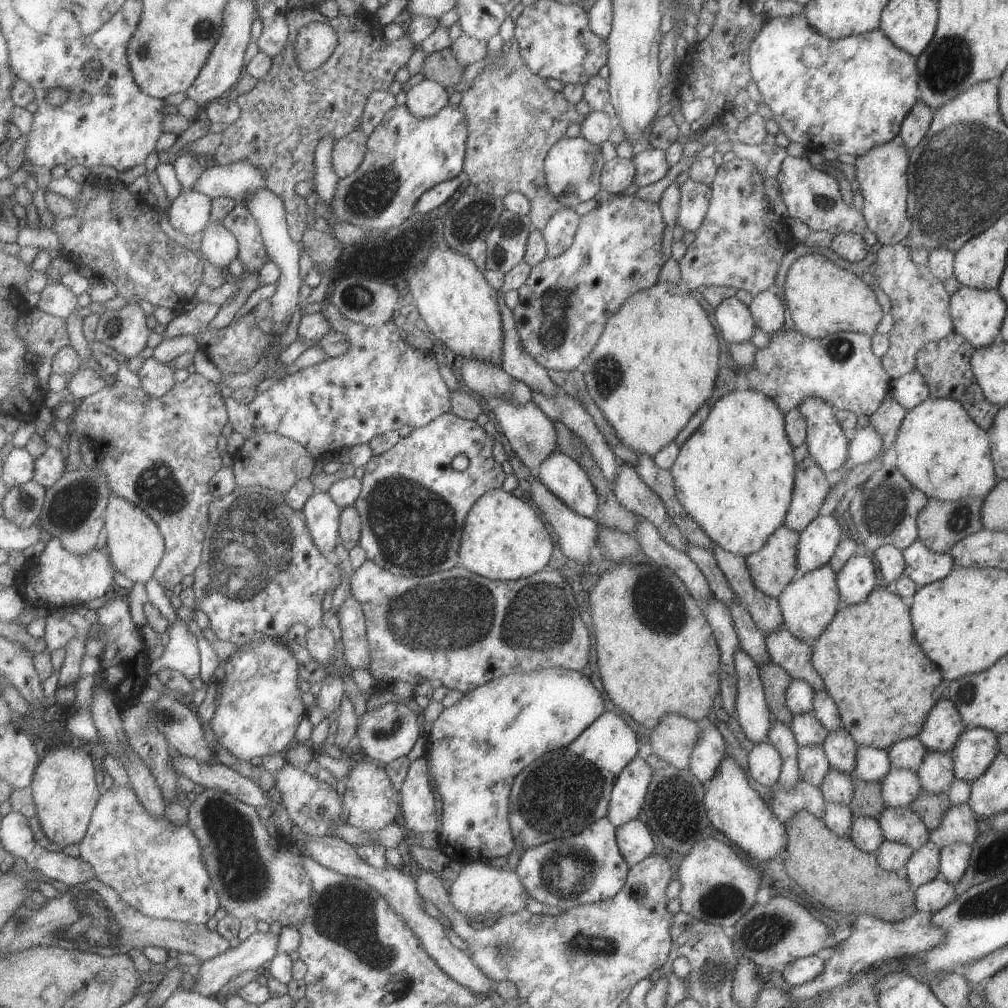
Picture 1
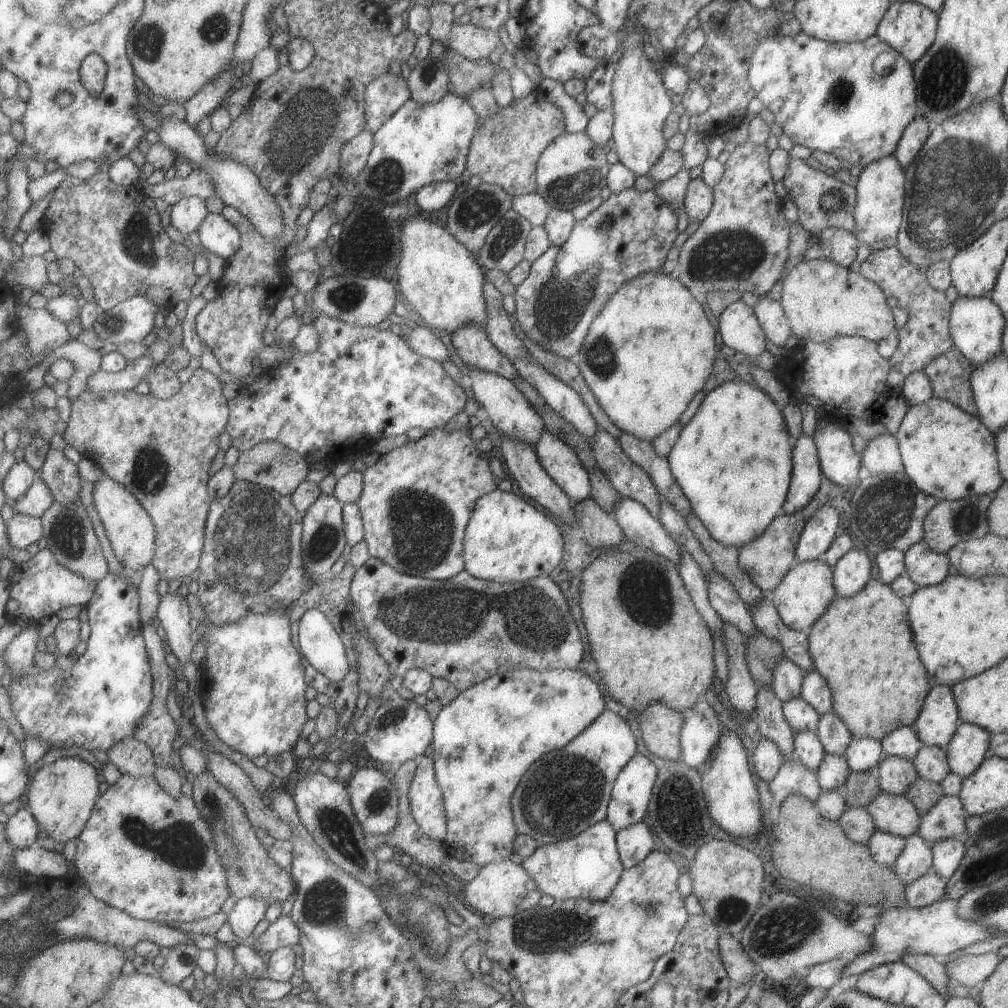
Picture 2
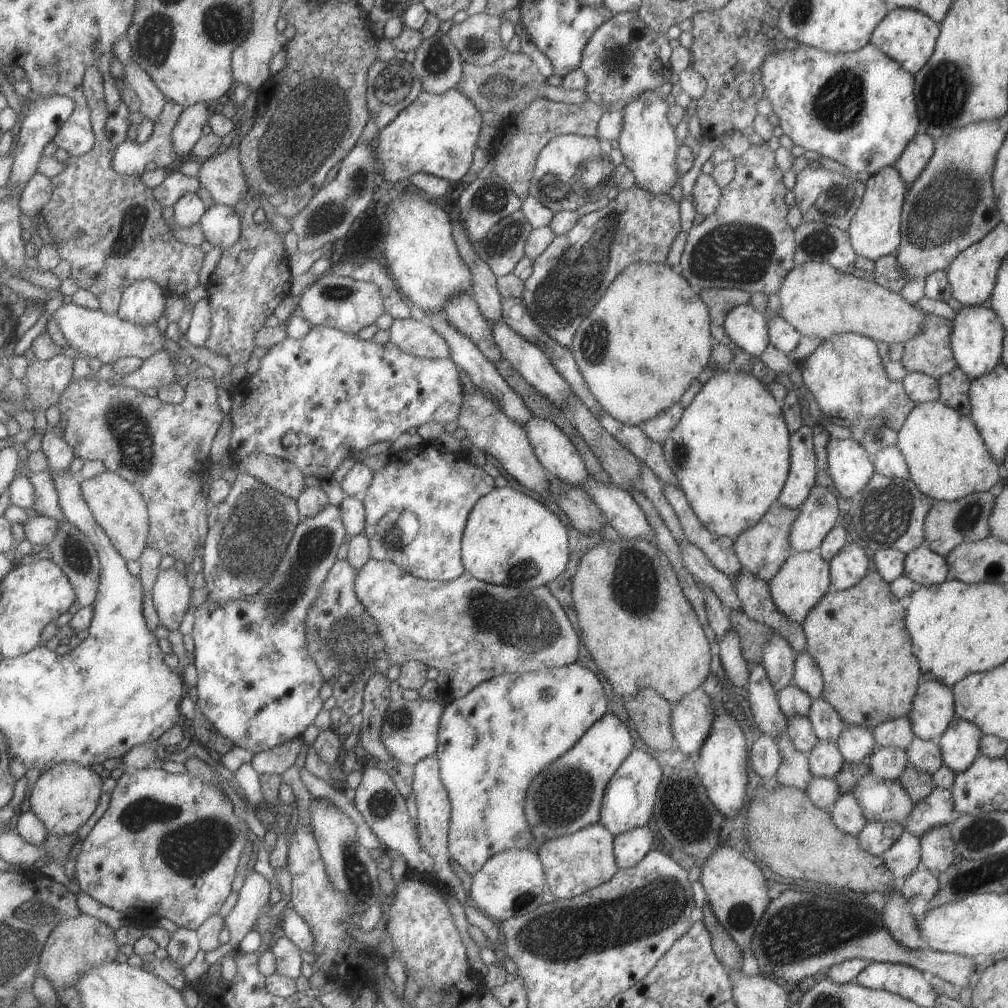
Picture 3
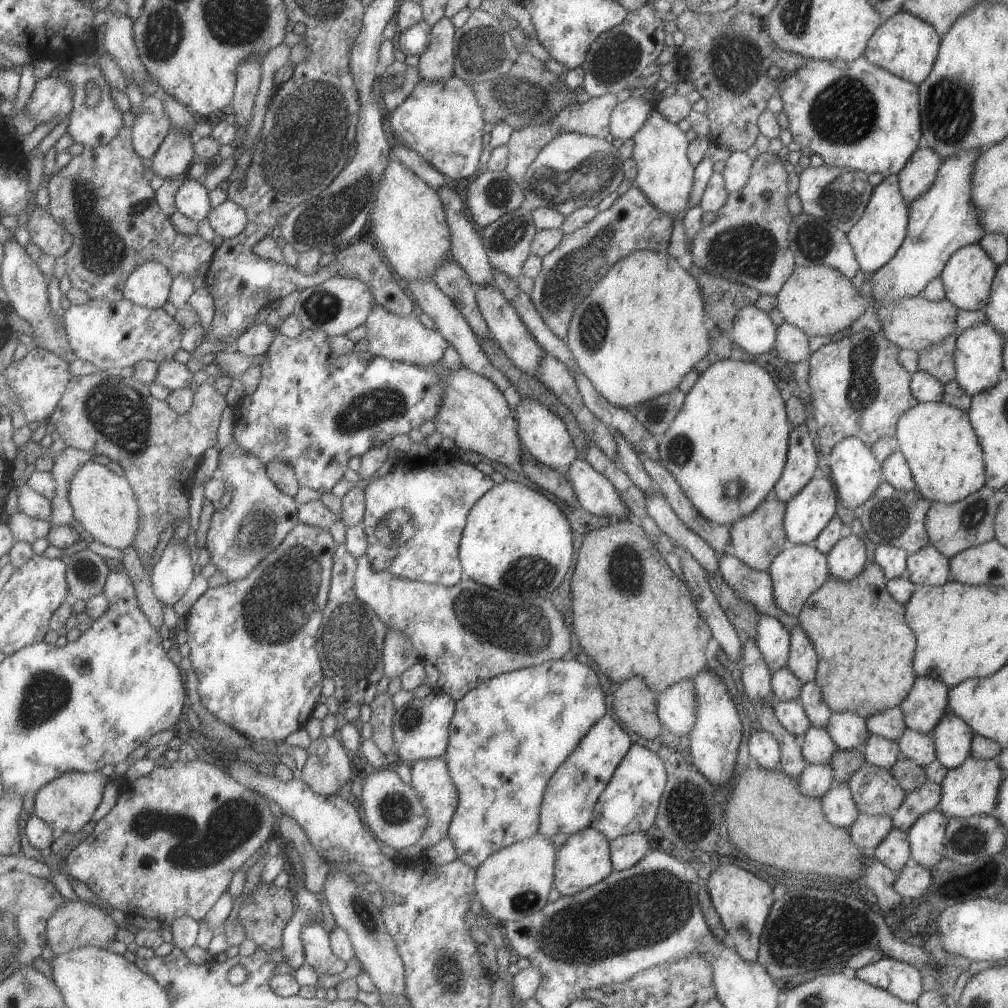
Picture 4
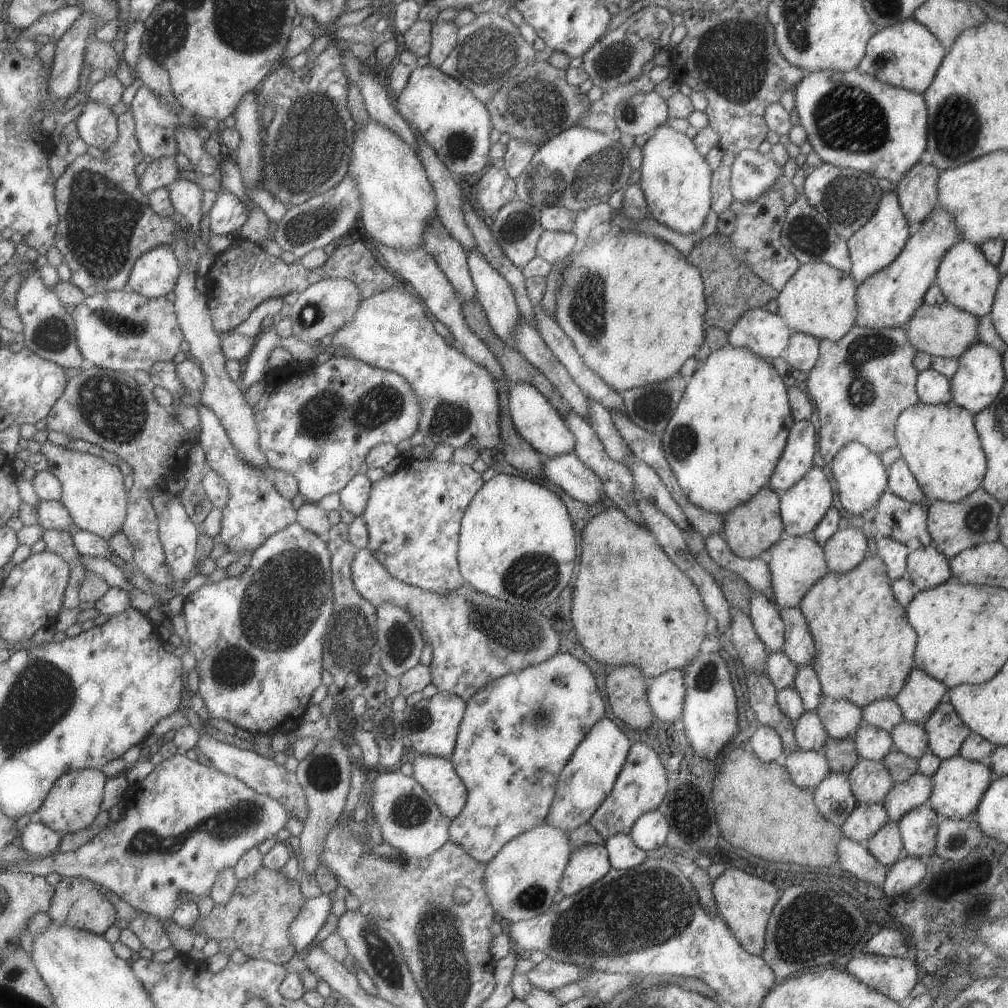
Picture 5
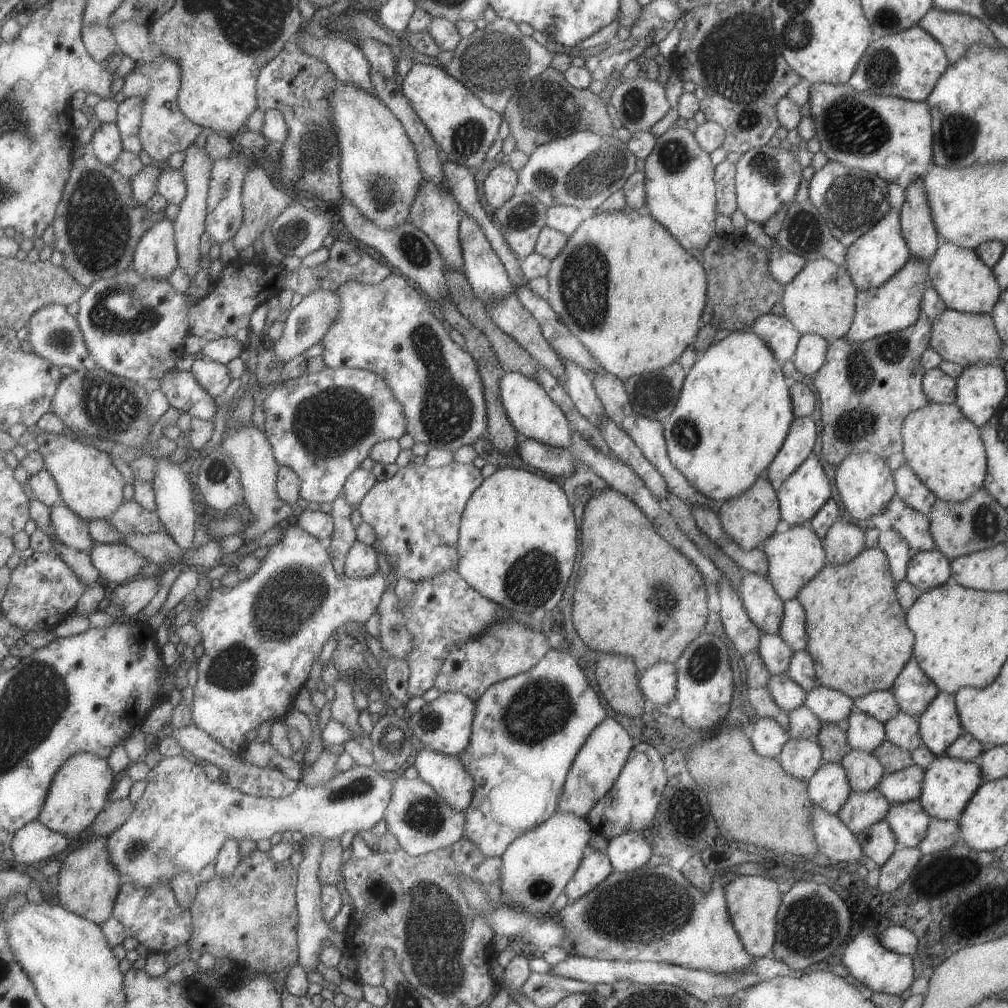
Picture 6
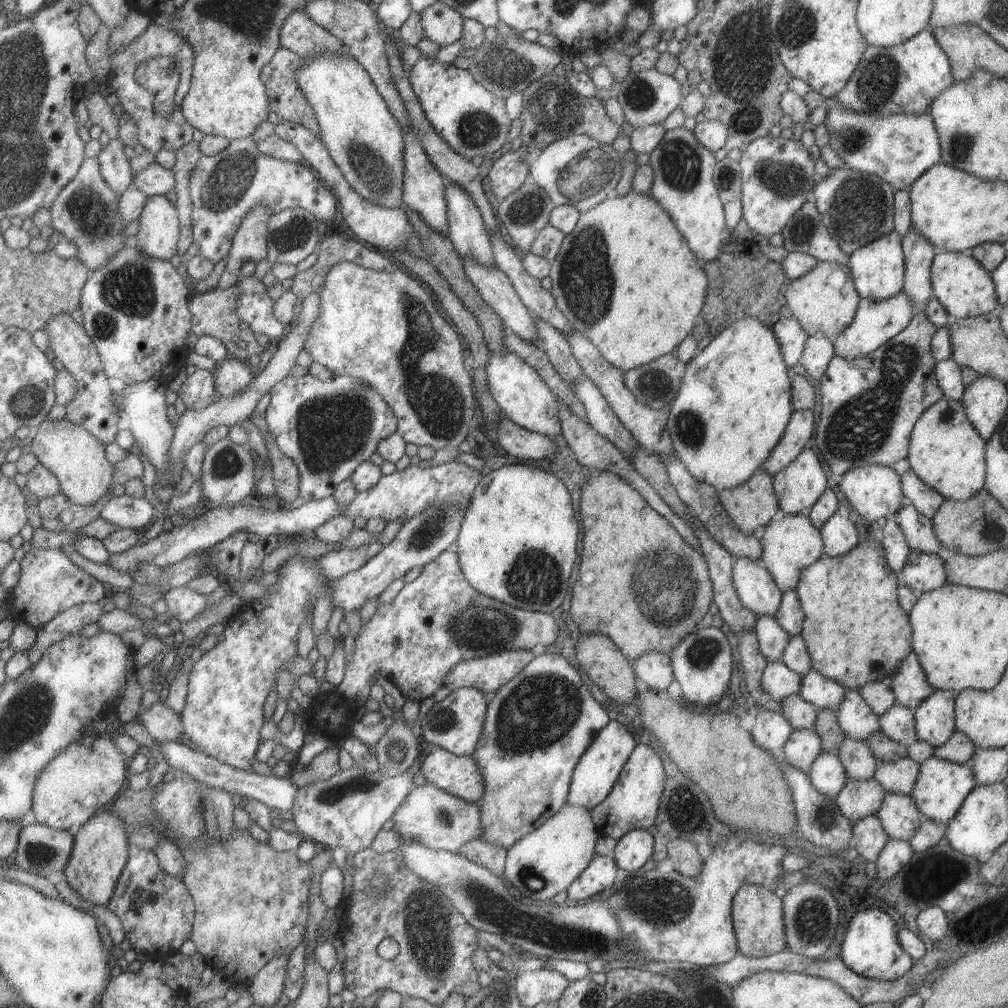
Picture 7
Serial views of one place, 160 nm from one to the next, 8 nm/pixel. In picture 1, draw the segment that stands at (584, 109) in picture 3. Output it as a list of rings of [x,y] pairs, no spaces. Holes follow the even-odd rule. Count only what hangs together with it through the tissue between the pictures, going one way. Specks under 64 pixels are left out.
[[[511,40],[510,49],[506,53],[501,53],[501,51],[493,53],[488,52],[486,55],[486,63],[484,67],[477,73],[477,76],[471,81],[471,86],[466,88],[466,91],[461,93],[461,98],[457,106],[459,110],[463,113],[467,123],[467,138],[465,143],[465,152],[464,152],[464,161],[462,166],[462,176],[466,178],[476,190],[480,193],[490,194],[494,197],[505,196],[508,192],[517,191],[520,192],[525,198],[529,201],[530,207],[528,210],[527,216],[531,221],[531,224],[539,232],[545,228],[547,221],[559,210],[565,209],[566,206],[563,203],[560,203],[557,199],[554,198],[554,194],[548,189],[546,185],[546,180],[544,179],[544,155],[547,154],[547,151],[554,145],[554,143],[559,140],[567,127],[570,124],[580,124],[583,120],[583,115],[577,113],[577,110],[574,107],[574,104],[571,104],[564,96],[562,91],[555,92],[552,89],[549,89],[545,85],[543,77],[537,76],[534,72],[531,72],[527,65],[524,63],[524,60],[521,58],[520,52],[518,51],[517,43],[514,40]]]

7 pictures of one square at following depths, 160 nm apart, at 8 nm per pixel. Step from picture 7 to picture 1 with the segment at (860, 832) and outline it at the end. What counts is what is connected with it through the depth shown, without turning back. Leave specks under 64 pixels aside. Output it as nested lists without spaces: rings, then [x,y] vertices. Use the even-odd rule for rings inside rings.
[[[927,840],[917,850],[912,851],[901,872],[913,888],[939,878],[940,847]]]

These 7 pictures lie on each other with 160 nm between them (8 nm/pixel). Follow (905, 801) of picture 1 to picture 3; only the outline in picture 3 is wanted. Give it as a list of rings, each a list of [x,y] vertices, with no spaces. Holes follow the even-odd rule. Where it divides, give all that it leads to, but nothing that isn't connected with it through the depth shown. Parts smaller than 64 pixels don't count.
[[[876,746],[875,751],[865,758],[866,769],[877,778],[898,781],[901,772],[908,764],[905,752],[901,748]]]

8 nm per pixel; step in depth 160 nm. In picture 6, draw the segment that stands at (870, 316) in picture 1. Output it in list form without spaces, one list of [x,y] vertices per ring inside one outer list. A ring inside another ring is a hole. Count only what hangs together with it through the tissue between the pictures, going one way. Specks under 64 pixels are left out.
[[[816,258],[807,261],[793,280],[784,284],[780,302],[785,318],[800,335],[816,334],[829,343],[843,337],[849,330],[857,291],[845,266],[836,265],[826,258]],[[946,308],[939,316],[930,320],[928,346],[937,352],[943,361],[958,364],[963,368],[977,363],[1002,364],[998,358],[1001,345],[1003,344],[995,332],[991,315],[972,315]]]

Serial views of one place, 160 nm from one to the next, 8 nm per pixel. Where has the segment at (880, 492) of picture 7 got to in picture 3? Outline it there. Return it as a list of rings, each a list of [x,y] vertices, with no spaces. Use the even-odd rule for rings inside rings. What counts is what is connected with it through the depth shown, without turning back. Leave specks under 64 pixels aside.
[[[830,437],[825,458],[832,489],[843,498],[856,495],[875,472],[871,456],[853,439]]]

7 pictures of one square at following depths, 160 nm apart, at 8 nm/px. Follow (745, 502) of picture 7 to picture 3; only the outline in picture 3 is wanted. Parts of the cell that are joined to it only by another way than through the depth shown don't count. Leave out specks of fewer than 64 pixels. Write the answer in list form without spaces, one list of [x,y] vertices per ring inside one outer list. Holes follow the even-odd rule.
[[[773,501],[768,511],[751,527],[738,534],[734,540],[734,551],[743,569],[749,570],[760,580],[769,581],[789,555],[793,553],[788,539],[791,525],[798,515],[797,509],[788,509]]]

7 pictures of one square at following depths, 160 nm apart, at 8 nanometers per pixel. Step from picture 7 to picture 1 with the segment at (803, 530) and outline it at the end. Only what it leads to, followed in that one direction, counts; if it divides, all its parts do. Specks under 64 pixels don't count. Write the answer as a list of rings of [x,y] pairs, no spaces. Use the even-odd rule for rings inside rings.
[[[827,564],[811,572],[798,574],[776,598],[784,620],[783,627],[795,638],[811,644],[825,630],[829,621],[841,607],[836,572]]]

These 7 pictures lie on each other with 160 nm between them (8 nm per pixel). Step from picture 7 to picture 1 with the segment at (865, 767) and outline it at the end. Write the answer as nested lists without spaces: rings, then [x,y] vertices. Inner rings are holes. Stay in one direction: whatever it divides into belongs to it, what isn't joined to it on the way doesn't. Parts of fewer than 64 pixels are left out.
[[[887,807],[877,818],[884,840],[910,846],[917,850],[928,840],[928,830],[911,808]]]

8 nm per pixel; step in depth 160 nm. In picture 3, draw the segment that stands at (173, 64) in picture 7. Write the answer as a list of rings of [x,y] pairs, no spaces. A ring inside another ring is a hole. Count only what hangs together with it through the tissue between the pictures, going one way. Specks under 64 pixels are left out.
[[[96,66],[88,68],[88,71],[85,73],[84,91],[85,96],[88,97],[89,108],[92,109],[92,121],[95,123],[96,130],[96,147],[93,148],[93,151],[87,152],[87,154],[84,156],[68,158],[66,161],[67,168],[65,168],[65,171],[52,179],[53,198],[51,198],[51,202],[49,202],[49,204],[43,208],[41,219],[48,225],[52,239],[61,240],[61,242],[59,242],[59,244],[61,244],[61,246],[59,246],[59,248],[61,248],[61,259],[70,263],[72,267],[70,276],[75,280],[79,288],[93,292],[93,294],[95,294],[95,296],[101,300],[101,309],[103,311],[109,312],[109,314],[118,313],[120,311],[122,300],[124,299],[125,290],[127,290],[131,284],[137,283],[137,280],[155,280],[157,284],[159,284],[169,294],[179,294],[180,296],[186,297],[187,294],[191,292],[192,288],[199,285],[199,274],[201,274],[201,268],[203,268],[203,262],[205,262],[205,252],[201,250],[200,246],[196,247],[185,244],[185,242],[181,242],[181,240],[177,240],[177,238],[173,236],[172,228],[169,226],[169,224],[167,224],[165,218],[163,218],[164,206],[157,201],[156,193],[153,188],[145,186],[145,184],[141,182],[139,176],[129,176],[129,174],[121,174],[121,172],[117,172],[117,168],[115,168],[114,164],[117,146],[113,144],[111,140],[109,140],[105,132],[108,108],[106,104],[107,93],[105,92],[104,87],[104,76],[101,74],[101,72],[99,72],[99,69]]]

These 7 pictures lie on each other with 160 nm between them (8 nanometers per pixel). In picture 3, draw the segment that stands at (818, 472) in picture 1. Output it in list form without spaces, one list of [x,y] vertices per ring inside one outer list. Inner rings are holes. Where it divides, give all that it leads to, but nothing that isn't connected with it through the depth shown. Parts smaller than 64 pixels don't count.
[[[801,425],[790,433],[790,467],[777,502],[788,509],[797,509],[816,484],[816,454],[811,427]]]

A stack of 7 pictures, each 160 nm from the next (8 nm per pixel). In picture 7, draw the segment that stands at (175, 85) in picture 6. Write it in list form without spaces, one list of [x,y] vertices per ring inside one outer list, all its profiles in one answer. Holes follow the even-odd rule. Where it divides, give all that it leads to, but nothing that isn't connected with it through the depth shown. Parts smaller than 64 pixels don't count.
[[[149,25],[147,30],[137,38],[132,40],[123,50],[110,56],[112,70],[109,81],[113,90],[113,100],[118,101],[124,108],[124,112],[129,113],[138,124],[138,131],[141,133],[141,145],[156,156],[163,150],[176,151],[193,140],[193,130],[196,128],[185,118],[182,112],[183,96],[188,94],[192,87],[193,69],[196,62],[195,49],[180,35],[179,31],[174,31],[168,26]],[[157,57],[173,57],[181,64],[181,82],[177,96],[174,99],[175,110],[168,118],[155,114],[153,106],[154,92],[146,89],[137,82],[137,66],[142,62]]]

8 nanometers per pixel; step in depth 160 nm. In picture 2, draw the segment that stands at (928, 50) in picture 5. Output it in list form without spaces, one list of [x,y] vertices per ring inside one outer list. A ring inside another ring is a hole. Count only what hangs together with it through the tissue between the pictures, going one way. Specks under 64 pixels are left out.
[[[890,1],[881,17],[876,34],[878,39],[897,51],[907,62],[917,62],[933,44],[936,35],[938,13],[919,3]]]

